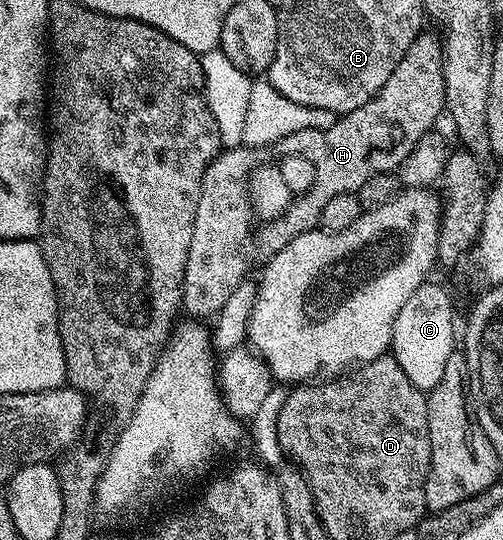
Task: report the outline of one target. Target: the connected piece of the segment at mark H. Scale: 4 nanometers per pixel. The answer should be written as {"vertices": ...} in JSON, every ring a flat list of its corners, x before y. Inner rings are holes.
{"vertices":[[423,31,412,41,380,92,364,105,339,116,330,129,301,130,290,135,288,141,277,144,279,156,298,154,310,157,314,166,314,183,309,191,293,200,279,219,262,227,258,251,263,260,270,260,284,249,284,245,315,230,321,224,324,205,328,205,332,197,353,195,372,176,395,172,420,137,433,130,439,115,441,117,445,110,445,101,441,38]]}

